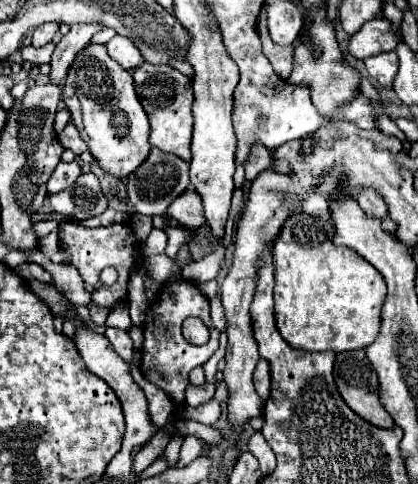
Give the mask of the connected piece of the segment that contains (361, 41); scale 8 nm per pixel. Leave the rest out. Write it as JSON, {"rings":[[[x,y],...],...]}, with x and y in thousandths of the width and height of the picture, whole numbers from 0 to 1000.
{"rings":[[[892,39],[873,48],[840,81],[830,93],[830,105],[854,118],[854,122],[878,122],[888,114],[916,110],[916,105],[940,105],[955,89],[955,76],[940,60],[940,52],[921,39]]]}

